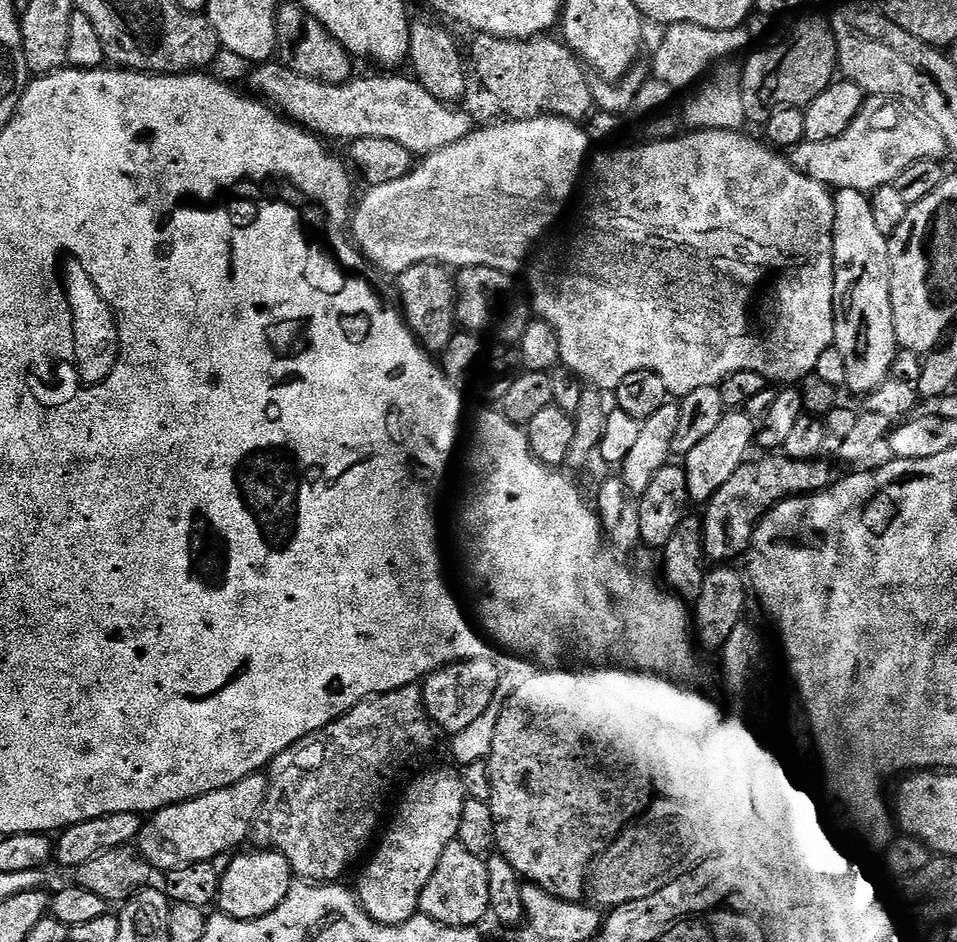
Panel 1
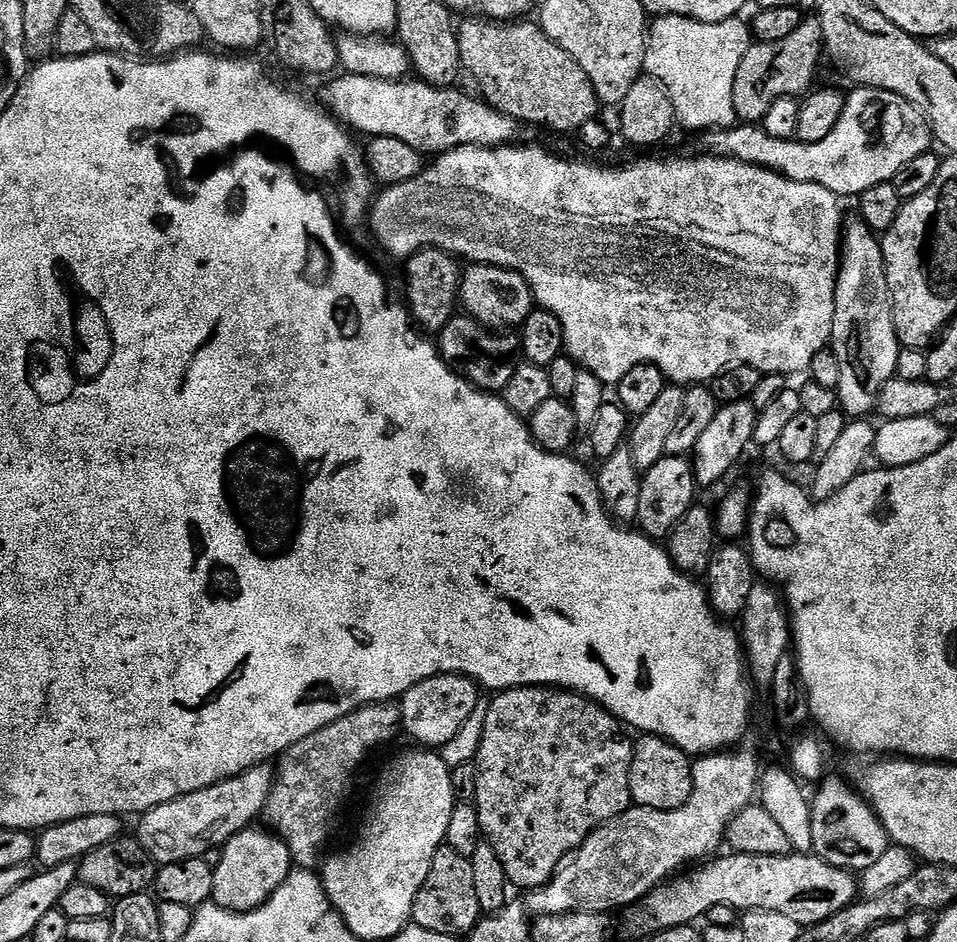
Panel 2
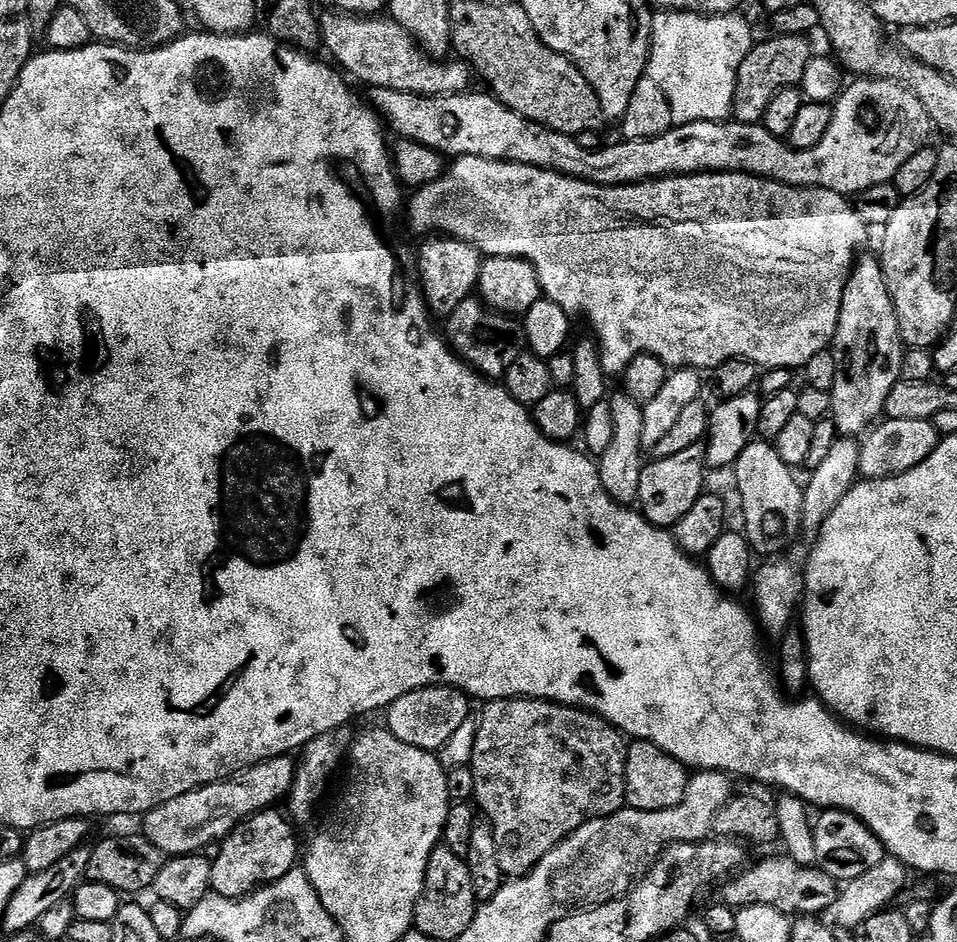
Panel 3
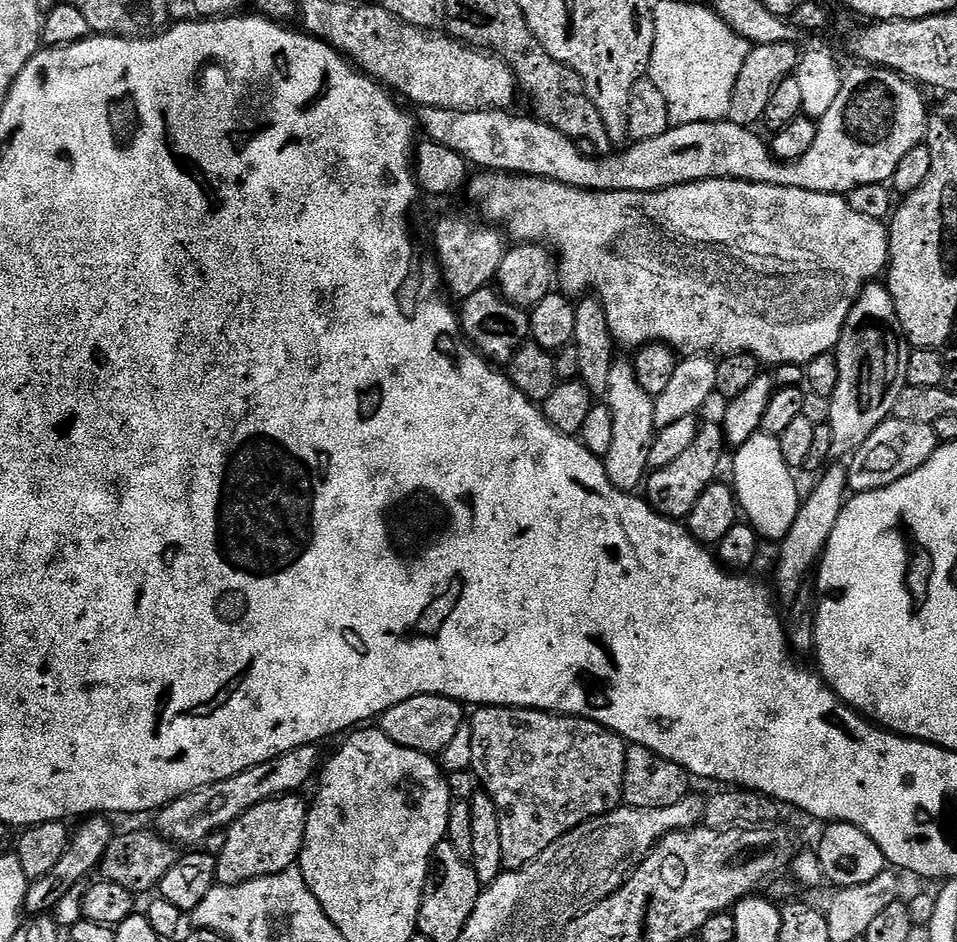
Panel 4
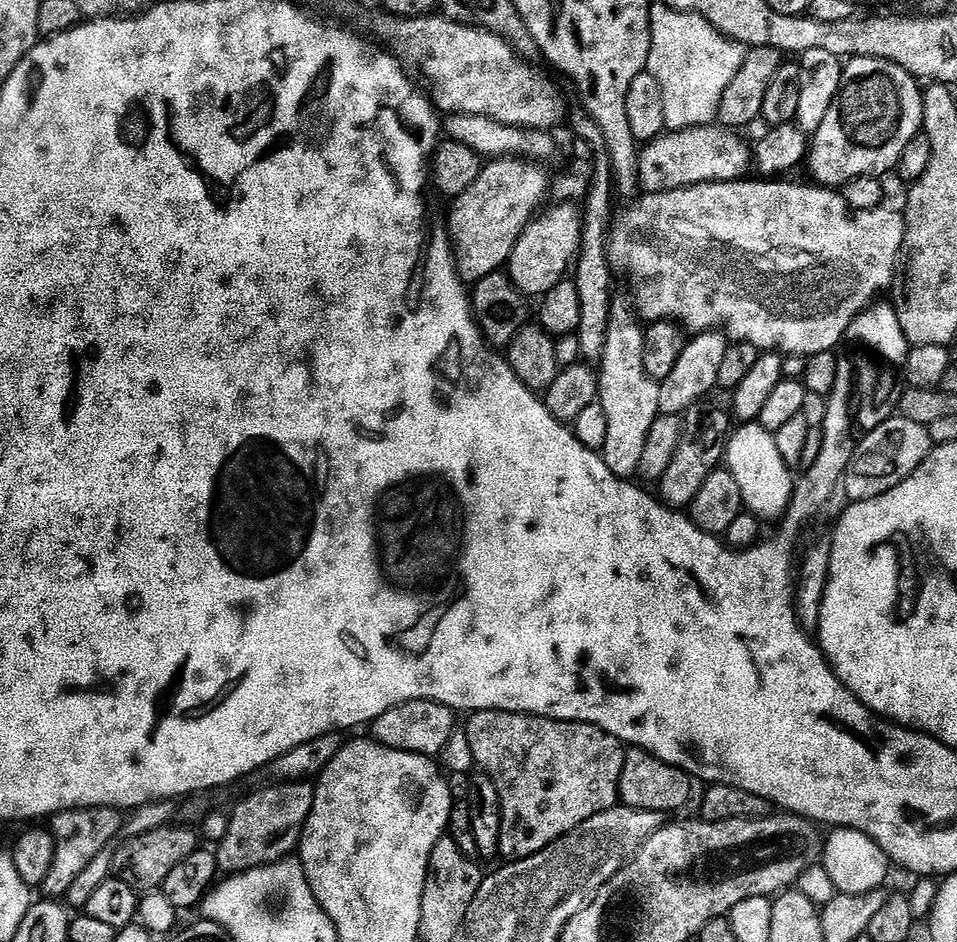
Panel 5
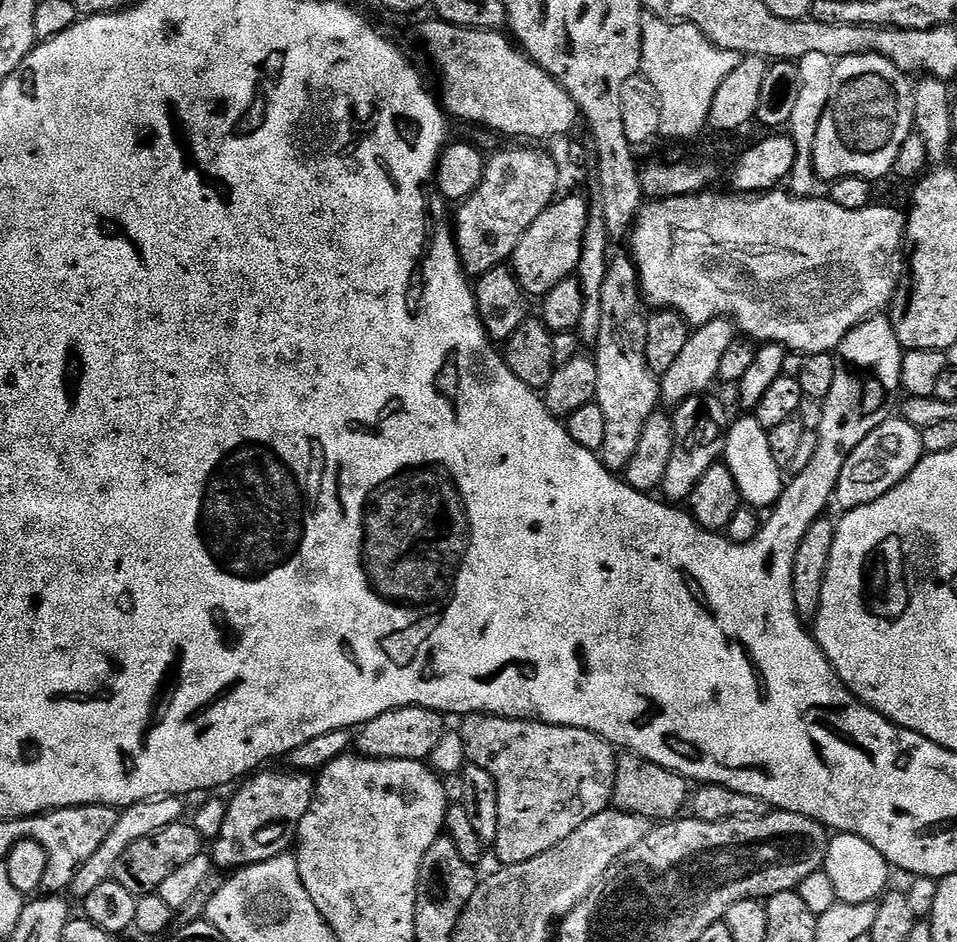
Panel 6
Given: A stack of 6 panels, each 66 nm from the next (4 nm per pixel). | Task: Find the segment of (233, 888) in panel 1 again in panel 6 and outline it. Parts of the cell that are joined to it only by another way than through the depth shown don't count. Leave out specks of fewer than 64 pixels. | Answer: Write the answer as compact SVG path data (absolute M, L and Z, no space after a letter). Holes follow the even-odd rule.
M260 770L249 775L235 789L237 792L232 800L227 801L228 813L222 834L210 844L212 863L217 869L249 868L285 855L297 843L300 823L314 798L316 781L311 775L297 774L292 770L268 771Z

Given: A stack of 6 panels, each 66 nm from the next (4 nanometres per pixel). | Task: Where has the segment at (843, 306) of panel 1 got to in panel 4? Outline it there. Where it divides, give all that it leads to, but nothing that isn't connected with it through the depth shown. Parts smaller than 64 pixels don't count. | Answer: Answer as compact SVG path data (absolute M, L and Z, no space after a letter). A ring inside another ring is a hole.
M869 282L860 291L855 306L850 310L848 324L842 330L840 341L837 342L834 349L838 362L838 390L834 390L830 398L829 404L832 405L829 406L828 417L826 417L826 423L832 429L833 457L838 458L844 455L847 457L857 452L862 442L866 442L866 438L870 438L870 434L874 434L874 430L878 430L878 426L892 416L894 406L898 402L898 394L902 394L908 382L906 362L909 351L909 345L901 333L900 323L896 317L892 295L888 293L883 283Z

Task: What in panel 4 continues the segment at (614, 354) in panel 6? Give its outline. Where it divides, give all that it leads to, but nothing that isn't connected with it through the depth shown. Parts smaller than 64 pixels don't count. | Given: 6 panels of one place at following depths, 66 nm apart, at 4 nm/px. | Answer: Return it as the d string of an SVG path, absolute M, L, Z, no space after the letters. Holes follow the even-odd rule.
M617 359L612 365L606 403L614 418L614 439L610 441L610 450L602 457L604 469L614 487L632 494L649 475L650 446L656 441L658 429L654 422L655 399L642 390L638 374L634 374L634 366L627 359Z

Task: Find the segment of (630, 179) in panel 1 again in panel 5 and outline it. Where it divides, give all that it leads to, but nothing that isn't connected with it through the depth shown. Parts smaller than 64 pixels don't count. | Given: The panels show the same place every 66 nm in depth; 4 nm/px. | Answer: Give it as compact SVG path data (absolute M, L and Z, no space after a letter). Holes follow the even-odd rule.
M764 178L752 179L729 180L727 184L695 184L669 192L640 194L633 204L628 204L621 212L619 209L615 213L606 243L608 259L614 262L617 273L620 271L622 275L628 276L628 284L632 287L633 294L644 300L640 304L641 321L675 322L692 334L723 330L729 341L749 344L759 348L764 354L810 357L833 351L843 341L846 330L850 322L854 322L856 315L869 307L879 297L876 296L879 292L886 291L895 276L897 279L898 265L904 250L904 217L899 211L891 212L888 206L853 212L839 191L823 186L813 186L811 183L780 184L784 182L769 182Z

